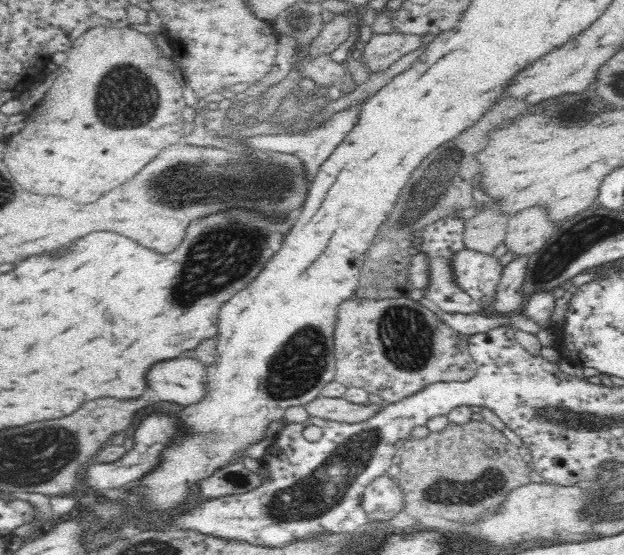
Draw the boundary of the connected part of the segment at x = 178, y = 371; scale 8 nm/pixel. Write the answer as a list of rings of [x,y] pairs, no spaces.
[[[196,359],[162,361],[148,369],[146,383],[162,401],[192,405],[206,393],[206,365]]]

